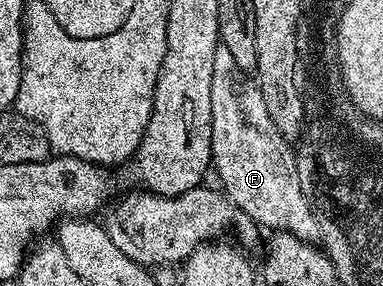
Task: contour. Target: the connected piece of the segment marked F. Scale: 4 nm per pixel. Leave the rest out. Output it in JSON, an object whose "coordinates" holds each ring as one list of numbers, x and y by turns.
{"coordinates":[[223,45,216,48,214,53,214,77,210,80,210,113,212,114,212,167,214,175,220,178,219,186,223,194,227,195,230,202,249,220,263,220,264,229,276,231,289,231,291,235,312,235,314,224,312,217,305,206,304,197,297,186,294,176,292,158,288,149,284,147,280,136,269,123,268,115,264,112,264,103,261,103,260,95,254,90,251,78,241,71,238,61]]}

